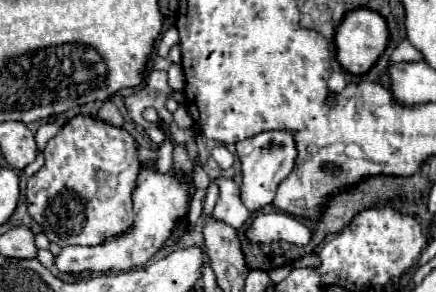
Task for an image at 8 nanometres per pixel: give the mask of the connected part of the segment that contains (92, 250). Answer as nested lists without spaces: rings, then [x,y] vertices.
[[[144,165],[136,187],[132,193],[134,201],[134,227],[132,231],[122,233],[116,239],[110,239],[96,247],[64,247],[54,257],[54,267],[60,273],[82,273],[82,271],[128,271],[132,267],[144,265],[170,237],[176,221],[182,219],[188,211],[188,185],[182,177],[176,177],[172,171],[162,175],[156,171],[156,165]]]

